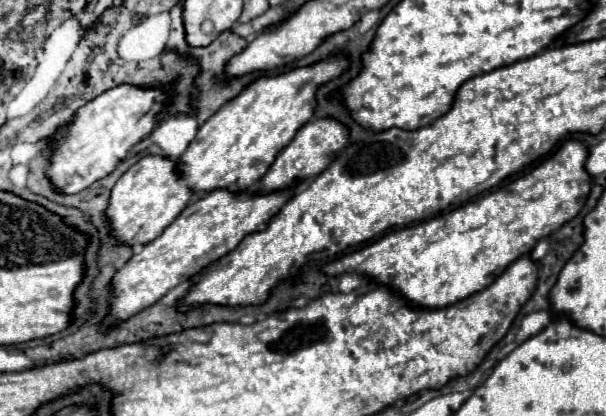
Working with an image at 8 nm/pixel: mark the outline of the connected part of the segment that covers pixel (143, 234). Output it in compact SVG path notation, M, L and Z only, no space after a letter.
M148 155L134 163L112 187L104 215L110 225L110 235L118 243L136 247L154 241L192 199L192 191L184 183L180 183L174 167L176 163L168 161L166 157Z

